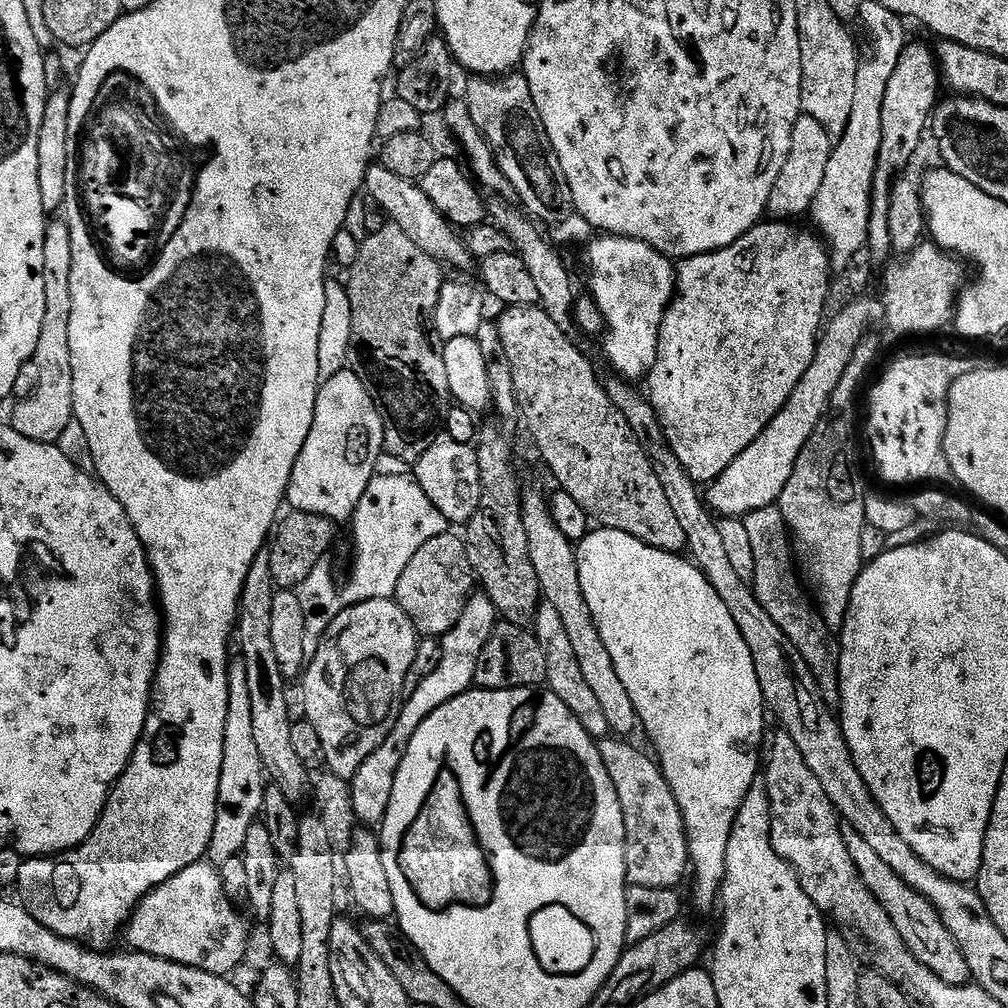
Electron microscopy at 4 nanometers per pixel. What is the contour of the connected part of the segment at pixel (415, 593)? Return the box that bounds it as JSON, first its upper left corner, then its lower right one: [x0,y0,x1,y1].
[394,530,474,638]

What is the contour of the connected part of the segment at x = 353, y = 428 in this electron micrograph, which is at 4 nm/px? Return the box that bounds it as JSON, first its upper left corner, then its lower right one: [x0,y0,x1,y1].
[287,370,384,522]

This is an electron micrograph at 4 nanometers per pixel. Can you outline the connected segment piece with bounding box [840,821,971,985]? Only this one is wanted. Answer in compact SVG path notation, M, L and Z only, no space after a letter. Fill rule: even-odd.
M841 821L843 842L846 843L846 850L854 859L854 864L859 870L860 880L866 883L867 889L874 894L878 902L882 902L886 914L898 929L898 934L906 942L907 948L928 970L937 974L948 985L964 985L971 981L969 964L965 960L953 935L941 920L941 916L934 910L933 904L924 896L918 894L912 887L906 886L906 882L898 877L898 874L886 865L875 849L867 844L866 838L854 826Z

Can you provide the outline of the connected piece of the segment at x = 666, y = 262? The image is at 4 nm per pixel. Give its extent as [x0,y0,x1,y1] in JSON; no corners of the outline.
[586,235,676,382]

